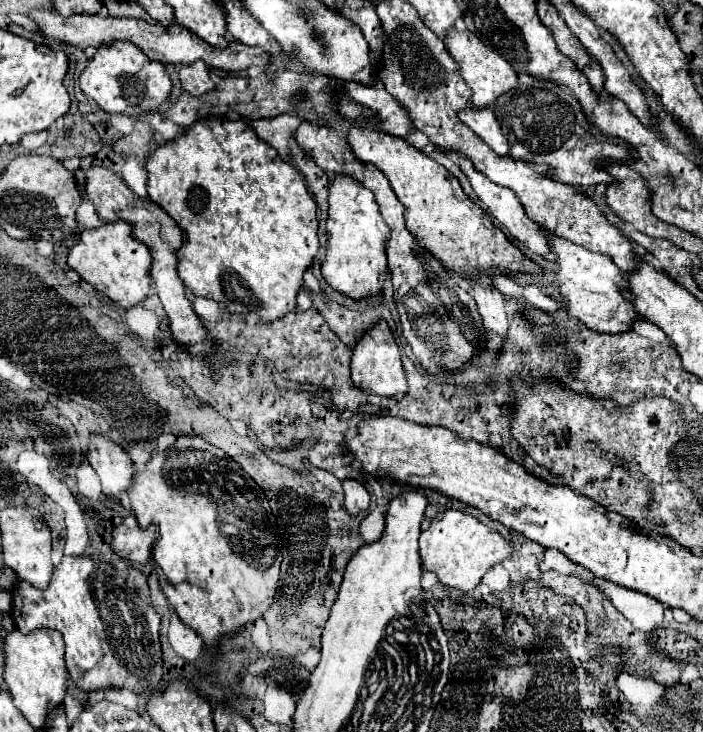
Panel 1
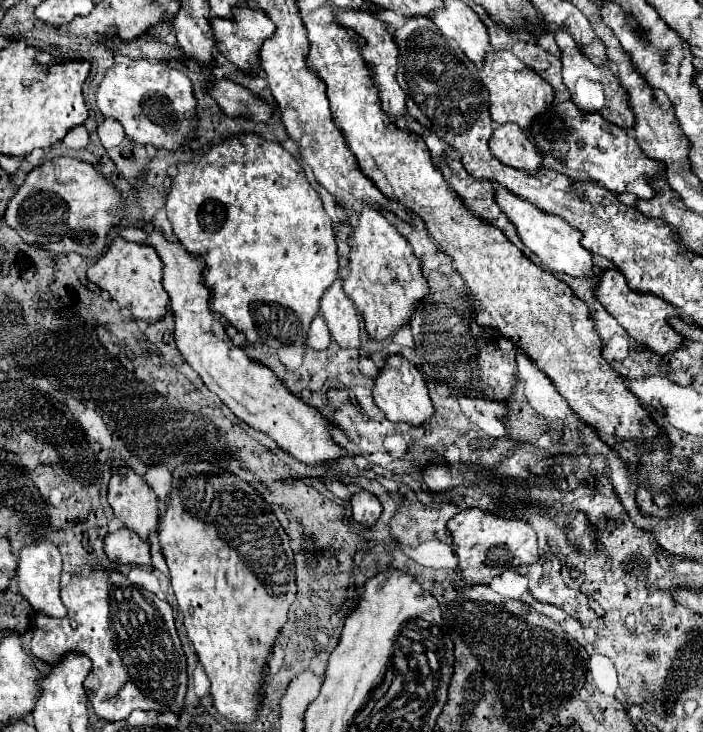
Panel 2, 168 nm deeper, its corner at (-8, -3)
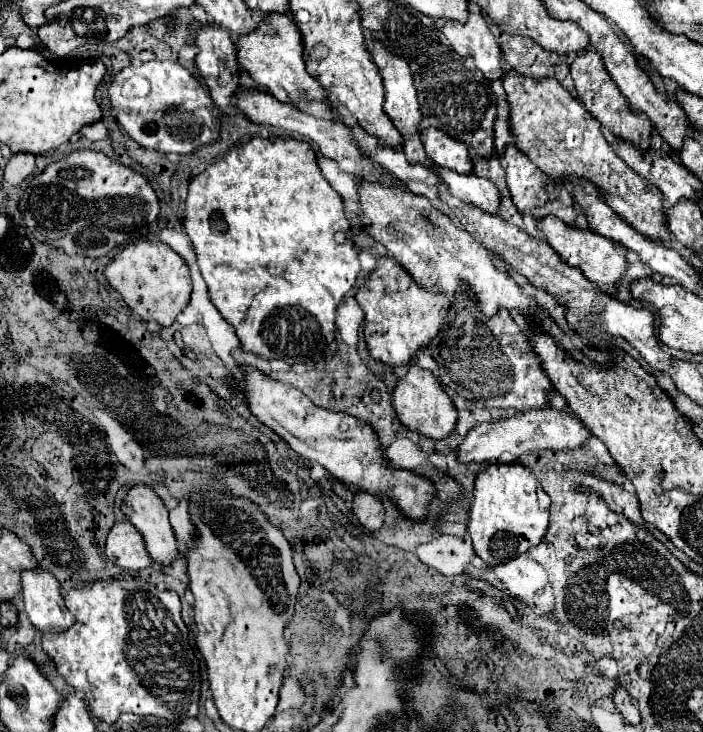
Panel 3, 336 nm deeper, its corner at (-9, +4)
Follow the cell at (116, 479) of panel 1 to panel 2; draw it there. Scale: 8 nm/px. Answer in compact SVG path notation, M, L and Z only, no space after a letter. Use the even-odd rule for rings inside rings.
M123 465L123 469L111 477L107 501L115 517L143 537L143 541L149 541L149 533L157 531L159 499L133 469Z

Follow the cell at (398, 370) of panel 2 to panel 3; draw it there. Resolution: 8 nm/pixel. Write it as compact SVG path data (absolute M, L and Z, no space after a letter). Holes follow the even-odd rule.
M410 364L408 372L398 378L392 390L392 406L396 410L398 420L406 428L428 438L446 438L456 426L456 408L450 396L442 390L438 378L430 370L424 370L416 364Z

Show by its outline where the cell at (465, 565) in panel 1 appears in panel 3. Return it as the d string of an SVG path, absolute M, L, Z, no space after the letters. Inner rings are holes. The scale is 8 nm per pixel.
M492 462L476 474L474 502L468 510L466 528L472 538L474 554L490 566L504 564L520 554L526 554L544 540L548 530L550 498L544 494L534 474L520 464Z

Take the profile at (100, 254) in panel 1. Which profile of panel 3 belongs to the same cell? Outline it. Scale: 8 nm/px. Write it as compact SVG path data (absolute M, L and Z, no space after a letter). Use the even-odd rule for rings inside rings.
M136 240L128 244L104 268L104 278L124 298L130 310L134 310L142 320L154 320L160 326L170 326L176 320L178 312L182 312L188 304L192 292L192 280L186 262L162 242L154 244L148 240Z

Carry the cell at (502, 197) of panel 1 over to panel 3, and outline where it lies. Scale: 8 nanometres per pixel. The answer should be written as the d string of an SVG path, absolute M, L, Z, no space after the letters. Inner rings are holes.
M546 216L546 218L540 218L540 222L536 222L538 230L544 234L546 242L552 246L552 250L562 258L562 262L566 262L568 266L574 266L574 268L580 268L584 272L584 276L598 284L600 288L604 286L612 286L614 282L618 282L618 278L624 274L626 270L626 256L624 256L624 250L622 248L616 248L612 244L610 238L604 238L592 230L584 230L584 228L576 228L576 226L570 226L566 222L562 222L560 218L556 216Z

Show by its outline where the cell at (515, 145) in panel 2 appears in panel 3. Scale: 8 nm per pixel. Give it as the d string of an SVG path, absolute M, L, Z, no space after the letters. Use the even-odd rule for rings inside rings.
M508 144L508 146L506 146L504 164L506 164L508 190L510 190L512 202L516 202L516 208L520 210L520 214L532 216L532 218L542 218L542 216L546 216L546 214L552 214L552 216L562 218L566 224L574 224L574 220L576 220L576 208L574 208L572 194L568 192L566 186L558 186L556 180L552 180L550 176L546 176L546 174L528 158L528 154L524 154L522 150L518 150L514 144Z

